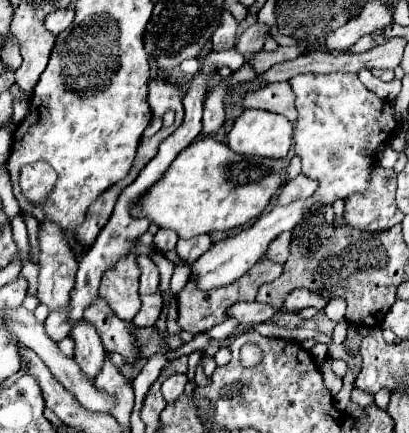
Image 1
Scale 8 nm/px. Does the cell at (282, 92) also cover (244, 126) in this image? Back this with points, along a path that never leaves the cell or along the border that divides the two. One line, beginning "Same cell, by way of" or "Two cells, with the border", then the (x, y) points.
Two cells, with the border (241, 110), (256, 109), (268, 111), (271, 113), (278, 113), (279, 115), (286, 117), (292, 124), (294, 124)

